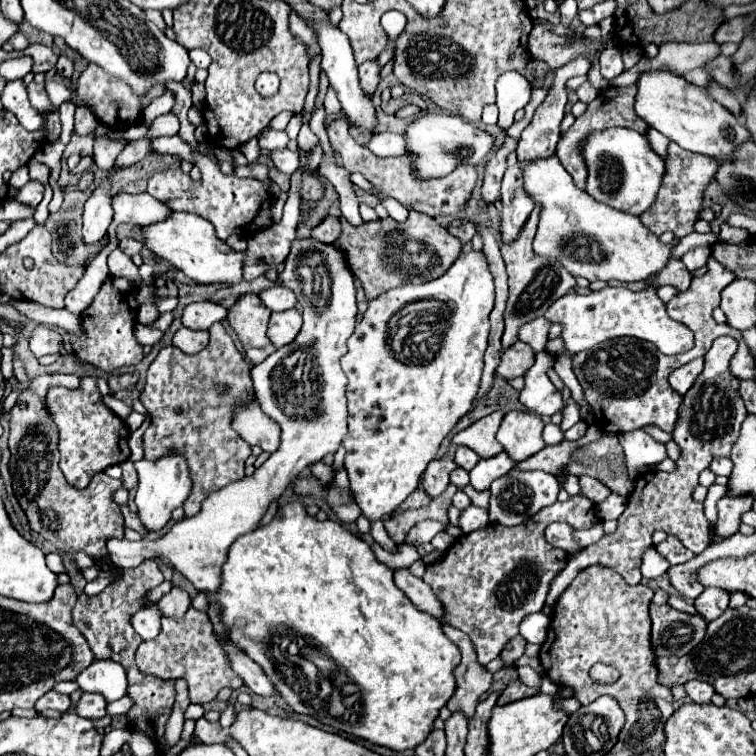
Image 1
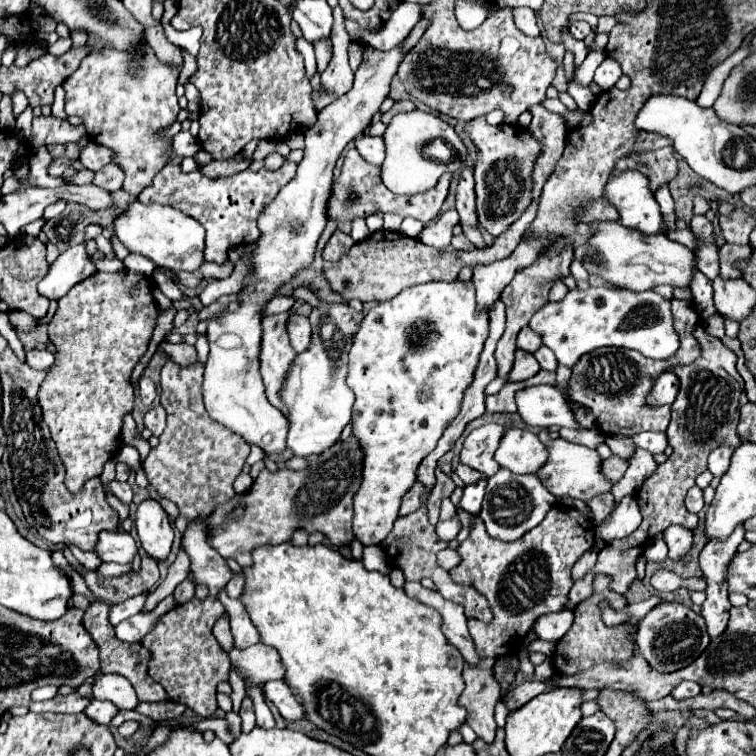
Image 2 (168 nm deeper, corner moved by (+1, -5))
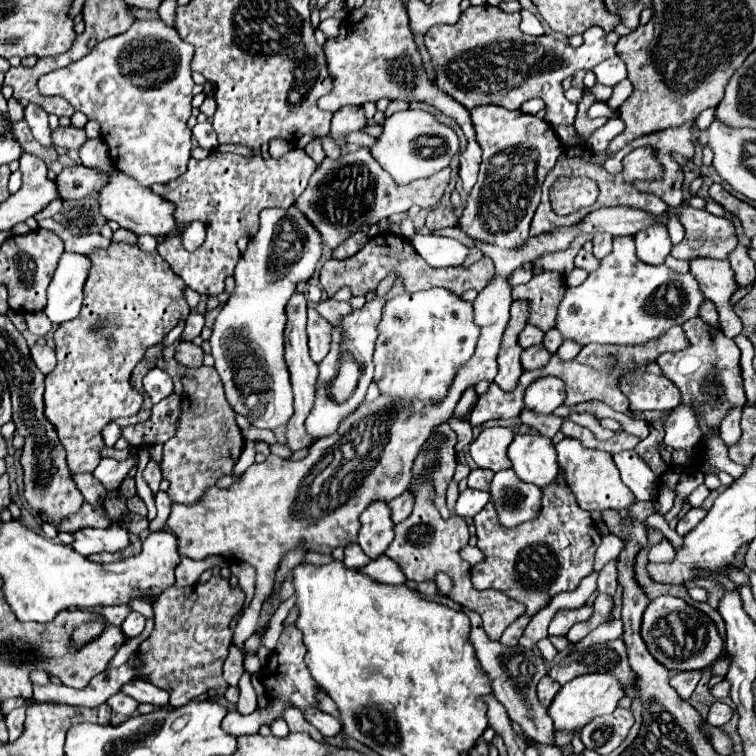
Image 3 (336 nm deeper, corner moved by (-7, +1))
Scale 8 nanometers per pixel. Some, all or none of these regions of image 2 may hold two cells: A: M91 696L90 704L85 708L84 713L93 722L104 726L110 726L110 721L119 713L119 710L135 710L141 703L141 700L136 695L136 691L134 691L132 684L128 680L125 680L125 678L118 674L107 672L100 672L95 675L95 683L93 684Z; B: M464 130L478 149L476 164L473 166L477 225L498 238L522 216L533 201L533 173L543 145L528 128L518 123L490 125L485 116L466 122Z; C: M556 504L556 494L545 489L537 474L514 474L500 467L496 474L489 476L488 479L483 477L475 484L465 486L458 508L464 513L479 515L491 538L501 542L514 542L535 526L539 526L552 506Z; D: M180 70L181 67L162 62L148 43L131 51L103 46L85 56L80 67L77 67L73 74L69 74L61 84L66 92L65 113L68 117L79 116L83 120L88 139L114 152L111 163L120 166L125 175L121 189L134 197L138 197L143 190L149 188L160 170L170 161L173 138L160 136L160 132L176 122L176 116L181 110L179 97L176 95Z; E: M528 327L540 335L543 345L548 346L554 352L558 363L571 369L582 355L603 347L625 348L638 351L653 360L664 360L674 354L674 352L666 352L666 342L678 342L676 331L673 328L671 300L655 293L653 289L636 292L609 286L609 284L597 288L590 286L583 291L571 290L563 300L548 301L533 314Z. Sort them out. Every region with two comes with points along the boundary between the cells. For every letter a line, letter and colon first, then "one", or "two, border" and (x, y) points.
A: two, border (92, 698), (111, 701), (119, 709)
B: one
C: two, border (487, 479), (483, 497), (479, 514)
D: one
E: one

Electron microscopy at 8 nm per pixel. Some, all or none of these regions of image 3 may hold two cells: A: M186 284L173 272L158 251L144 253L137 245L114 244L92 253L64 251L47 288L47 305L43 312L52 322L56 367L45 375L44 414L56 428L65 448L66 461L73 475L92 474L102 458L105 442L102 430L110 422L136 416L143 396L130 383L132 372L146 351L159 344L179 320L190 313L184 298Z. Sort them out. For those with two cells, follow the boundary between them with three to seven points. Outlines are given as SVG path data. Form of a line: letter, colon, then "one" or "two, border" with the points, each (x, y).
A: two, border (87, 254), (90, 265), (83, 284), (79, 312), (71, 319), (63, 321), (54, 328)

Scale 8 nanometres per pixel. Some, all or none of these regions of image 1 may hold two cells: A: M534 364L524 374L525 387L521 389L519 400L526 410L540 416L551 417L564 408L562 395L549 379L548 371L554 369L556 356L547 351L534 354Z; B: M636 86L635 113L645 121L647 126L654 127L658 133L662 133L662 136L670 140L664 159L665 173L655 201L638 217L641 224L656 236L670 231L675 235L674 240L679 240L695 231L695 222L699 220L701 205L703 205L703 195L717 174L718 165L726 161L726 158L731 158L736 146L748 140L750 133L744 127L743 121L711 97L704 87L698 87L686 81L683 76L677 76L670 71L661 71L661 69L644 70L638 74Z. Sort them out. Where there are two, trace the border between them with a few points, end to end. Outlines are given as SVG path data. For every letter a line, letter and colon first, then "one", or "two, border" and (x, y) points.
A: one
B: two, border (670, 142), (677, 142), (683, 148), (712, 156), (719, 162)

